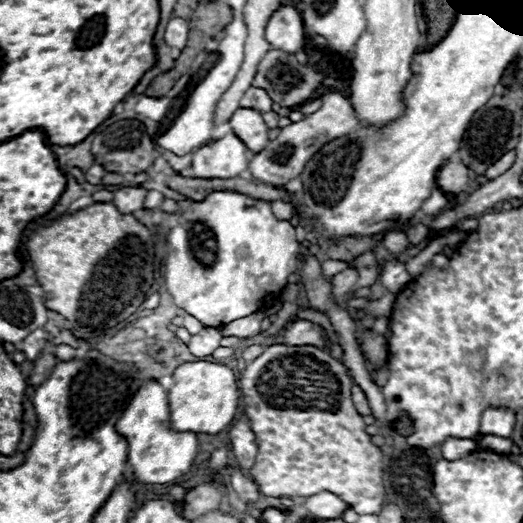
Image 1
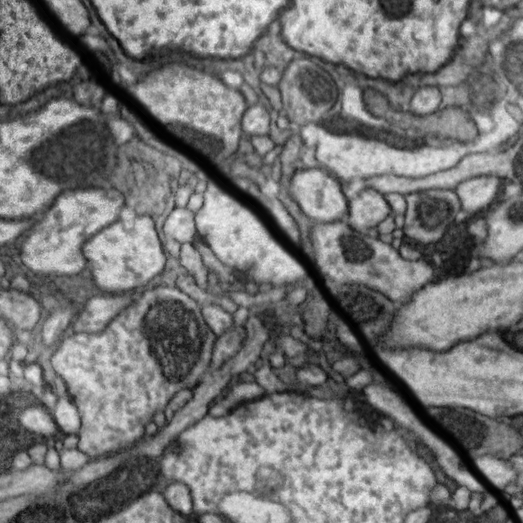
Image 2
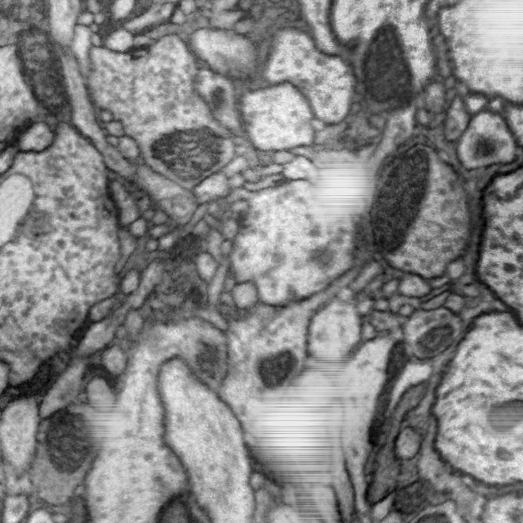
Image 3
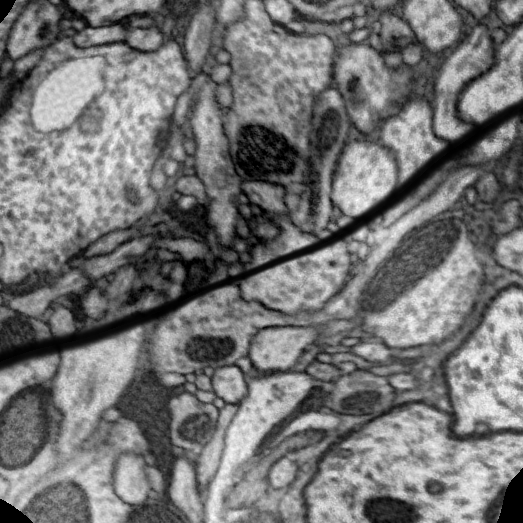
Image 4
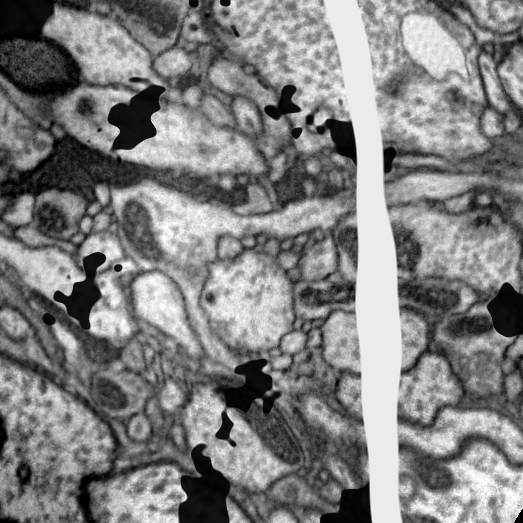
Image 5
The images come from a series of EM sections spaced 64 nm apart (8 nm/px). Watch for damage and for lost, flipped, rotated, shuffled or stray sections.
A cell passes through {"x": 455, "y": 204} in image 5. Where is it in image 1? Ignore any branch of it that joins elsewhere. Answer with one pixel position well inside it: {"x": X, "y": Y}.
{"x": 362, "y": 407}

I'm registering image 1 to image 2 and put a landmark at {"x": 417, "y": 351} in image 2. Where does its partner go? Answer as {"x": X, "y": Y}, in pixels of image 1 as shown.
{"x": 400, "y": 134}

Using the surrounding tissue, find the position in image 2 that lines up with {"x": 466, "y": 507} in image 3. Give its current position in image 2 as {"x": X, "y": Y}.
{"x": 485, "y": 24}

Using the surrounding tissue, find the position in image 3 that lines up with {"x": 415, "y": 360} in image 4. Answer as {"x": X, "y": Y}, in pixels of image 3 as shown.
{"x": 453, "y": 275}

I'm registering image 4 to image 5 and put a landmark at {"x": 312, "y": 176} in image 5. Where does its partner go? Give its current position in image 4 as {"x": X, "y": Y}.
{"x": 181, "y": 194}

